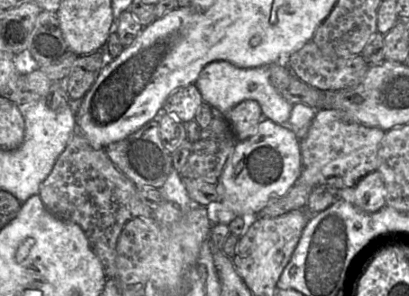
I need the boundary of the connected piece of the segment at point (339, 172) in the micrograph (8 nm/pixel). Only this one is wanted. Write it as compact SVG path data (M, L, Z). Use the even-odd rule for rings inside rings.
M334 109L316 110L307 134L300 139L302 168L297 183L311 187L329 184L338 189L355 187L367 174L378 170L378 150L386 132L347 121Z

